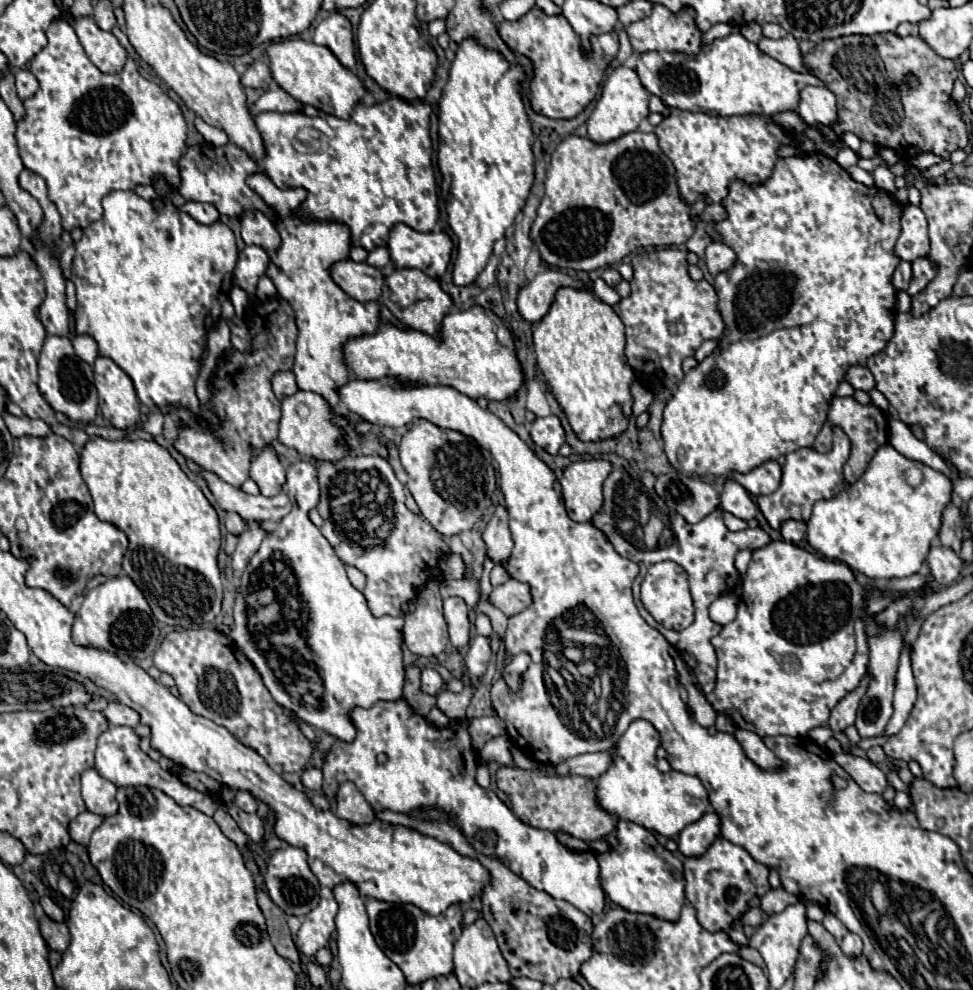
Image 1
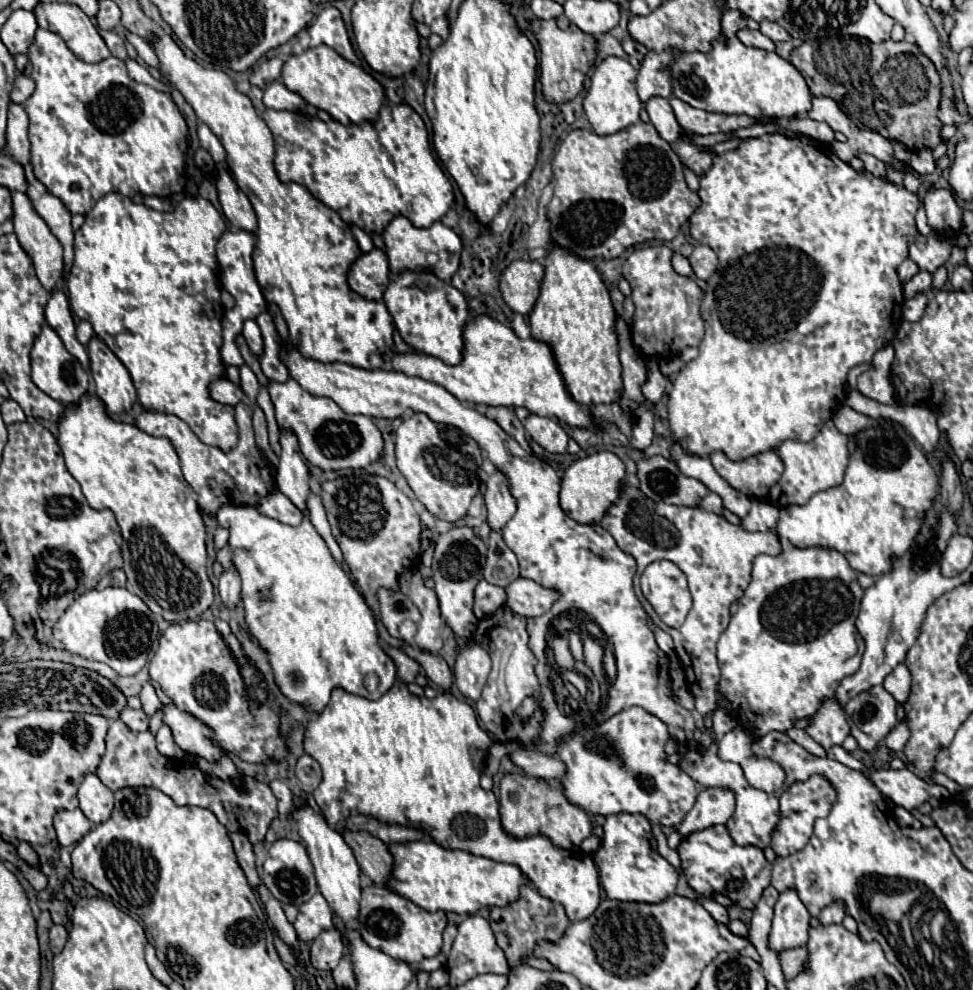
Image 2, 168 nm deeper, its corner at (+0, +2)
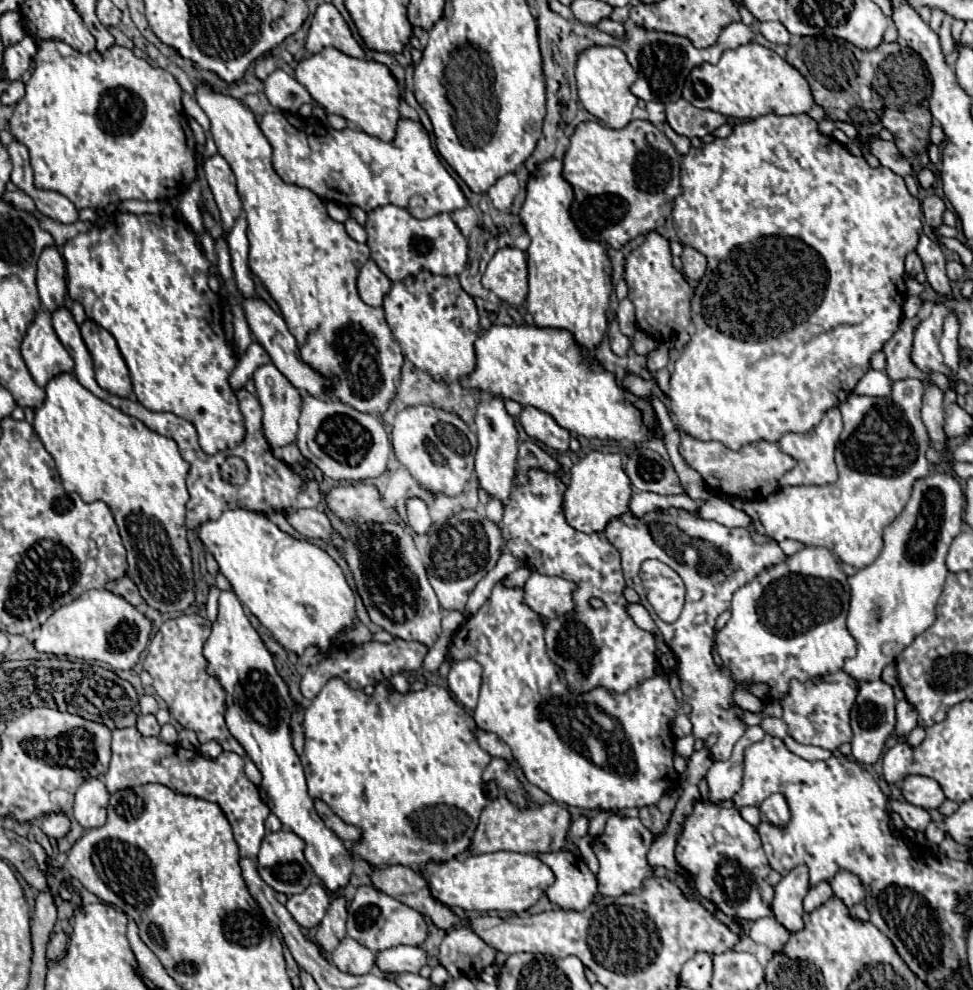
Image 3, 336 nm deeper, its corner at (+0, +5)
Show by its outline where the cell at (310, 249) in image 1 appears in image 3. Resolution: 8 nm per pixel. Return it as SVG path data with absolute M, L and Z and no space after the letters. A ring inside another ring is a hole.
M207 85L197 87L197 103L211 121L211 133L219 153L225 157L237 177L237 193L247 217L249 267L277 301L291 335L297 341L305 341L299 347L303 363L323 377L339 379L337 399L341 403L371 415L385 413L395 397L395 379L403 365L403 353L387 327L383 309L363 303L355 287L359 269L369 259L369 247L353 241L343 223L327 215L325 203L313 191L283 183L271 165L271 145L261 133L255 115L243 103L229 95L211 93Z

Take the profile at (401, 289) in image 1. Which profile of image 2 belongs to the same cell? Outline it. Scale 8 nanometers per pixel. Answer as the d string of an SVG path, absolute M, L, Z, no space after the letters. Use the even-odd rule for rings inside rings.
M401 272L395 280L389 282L383 302L393 316L393 322L401 334L401 338L419 352L441 358L447 364L461 362L463 350L463 324L469 320L469 306L461 292L457 292L451 284L429 276L429 272Z

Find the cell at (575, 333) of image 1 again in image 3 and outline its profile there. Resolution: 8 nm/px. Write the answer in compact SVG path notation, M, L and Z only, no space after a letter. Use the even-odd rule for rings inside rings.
M551 157L547 161L537 163L535 171L527 179L527 195L519 209L519 217L525 233L531 237L531 245L527 247L527 269L529 269L529 293L527 293L527 311L533 315L537 327L559 327L567 329L575 335L579 345L585 349L593 349L601 343L607 331L605 311L609 307L611 295L611 261L601 243L585 239L581 231L575 227L571 219L571 203L573 203L573 187L563 179L563 159Z

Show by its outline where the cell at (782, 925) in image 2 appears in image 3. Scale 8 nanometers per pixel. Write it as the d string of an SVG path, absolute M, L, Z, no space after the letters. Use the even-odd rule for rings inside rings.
M805 865L793 867L777 883L771 909L777 921L787 927L787 931L803 929L803 899L809 889L809 871Z

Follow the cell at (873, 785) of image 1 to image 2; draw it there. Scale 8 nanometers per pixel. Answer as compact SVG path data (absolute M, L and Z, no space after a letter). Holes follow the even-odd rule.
M871 768L867 778L875 788L879 788L879 792L883 796L891 798L897 806L903 806L905 810L917 808L919 804L923 804L931 796L935 796L937 800L949 800L951 798L947 788L923 782L909 768L903 768L903 770Z

